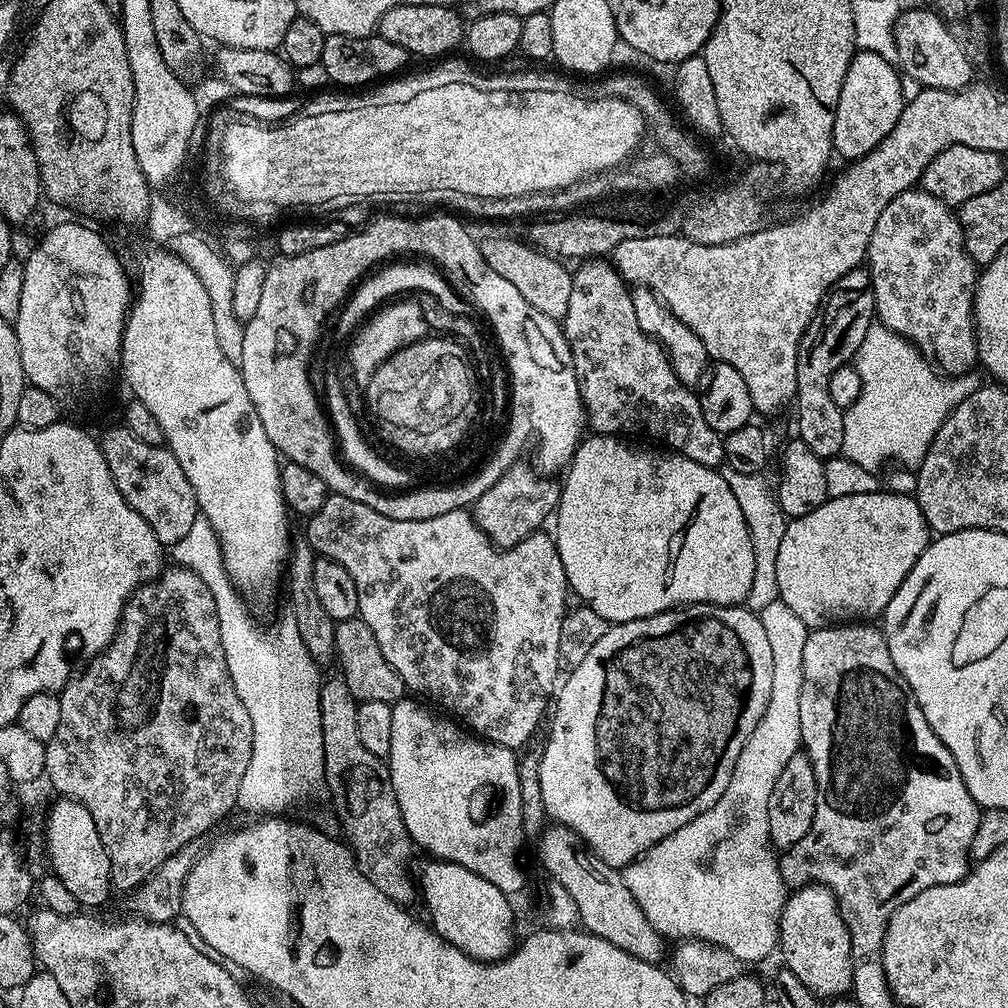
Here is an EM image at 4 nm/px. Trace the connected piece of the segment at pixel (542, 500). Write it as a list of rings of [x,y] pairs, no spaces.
[[[513,464],[504,471],[502,478],[498,478],[498,482],[490,486],[490,490],[486,490],[486,494],[479,496],[475,504],[471,505],[470,511],[476,525],[487,534],[493,544],[501,548],[512,548],[519,540],[526,539],[534,526],[539,525],[536,523],[547,516],[549,519],[560,503],[560,484],[547,475],[536,476],[537,469],[529,464]]]

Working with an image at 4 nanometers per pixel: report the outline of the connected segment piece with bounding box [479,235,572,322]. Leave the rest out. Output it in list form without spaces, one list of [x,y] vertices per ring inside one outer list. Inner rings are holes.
[[[511,235],[490,236],[480,242],[480,253],[482,258],[486,258],[486,266],[490,266],[494,274],[506,278],[506,282],[511,282],[518,289],[518,294],[522,294],[522,298],[526,298],[526,302],[538,310],[538,314],[546,314],[546,318],[557,322],[563,321],[572,289],[572,272],[567,268],[569,265],[532,247],[523,239],[514,239]]]

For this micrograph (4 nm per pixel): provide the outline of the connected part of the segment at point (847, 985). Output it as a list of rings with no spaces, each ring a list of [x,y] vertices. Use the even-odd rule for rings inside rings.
[[[805,884],[797,888],[785,899],[780,915],[779,955],[784,955],[783,967],[798,976],[807,990],[819,998],[842,996],[852,991],[852,943],[844,916],[836,902],[836,895],[829,888],[820,884]]]

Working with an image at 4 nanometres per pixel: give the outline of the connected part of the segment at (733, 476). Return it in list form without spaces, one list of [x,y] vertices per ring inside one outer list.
[[[721,464],[720,477],[730,486],[734,498],[738,498],[738,507],[742,510],[742,518],[748,527],[750,542],[754,546],[754,582],[750,582],[746,607],[749,612],[759,614],[770,602],[780,599],[778,590],[778,546],[782,546],[782,534],[788,528],[788,520],[780,503],[776,501],[776,494],[769,484],[767,475],[755,472],[742,474],[742,470],[734,470],[728,464]]]

